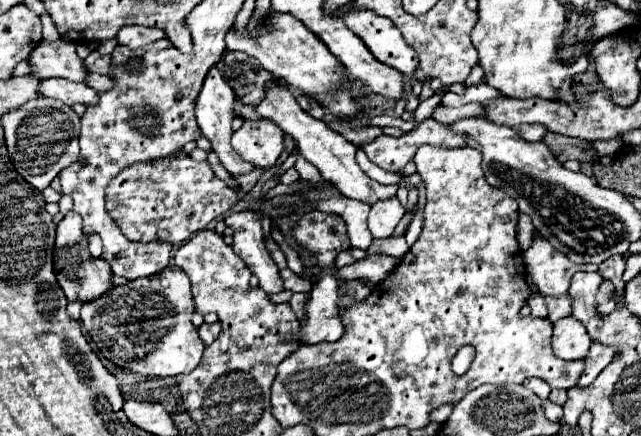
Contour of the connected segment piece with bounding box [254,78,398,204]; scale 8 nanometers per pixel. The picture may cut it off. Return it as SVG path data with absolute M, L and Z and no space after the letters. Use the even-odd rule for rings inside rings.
M274 78L272 82L268 82L266 96L264 96L264 100L262 100L254 110L256 110L258 116L272 120L272 122L278 124L286 134L290 134L290 136L298 142L300 154L302 154L310 164L314 164L314 166L320 170L320 174L322 174L328 182L332 182L344 196L354 198L354 200L364 200L364 202L368 202L368 204L374 204L374 202L380 200L380 198L388 198L388 196L396 194L398 186L382 186L382 184L370 180L370 178L362 172L362 168L358 166L358 162L356 162L356 146L354 146L352 142L348 142L342 134L338 134L338 132L334 132L332 128L328 128L324 120L316 120L316 118L308 116L308 114L298 106L296 98L294 98L286 88L280 88L280 86L278 86L276 78Z

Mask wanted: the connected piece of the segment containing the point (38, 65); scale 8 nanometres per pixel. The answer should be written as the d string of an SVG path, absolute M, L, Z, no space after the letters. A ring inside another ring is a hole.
M56 40L56 42L42 42L36 46L36 52L32 52L30 62L34 66L32 74L44 78L66 78L72 82L84 82L88 76L88 70L84 68L84 60L76 54L76 44L68 40Z

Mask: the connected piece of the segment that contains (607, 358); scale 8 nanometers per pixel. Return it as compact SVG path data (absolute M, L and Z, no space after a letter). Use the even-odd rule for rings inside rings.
M592 342L592 348L590 348L588 356L584 358L586 368L584 368L582 376L578 378L578 386L590 386L596 380L596 376L612 362L612 358L614 358L614 350L612 348L602 346L598 342Z

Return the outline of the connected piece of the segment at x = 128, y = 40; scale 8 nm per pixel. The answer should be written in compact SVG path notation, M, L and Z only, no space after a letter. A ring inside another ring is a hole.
M128 26L128 28L122 28L116 36L116 40L124 46L128 46L130 50L138 50L146 44L152 44L156 40L164 38L164 32L156 30L156 28L144 28L144 26Z

